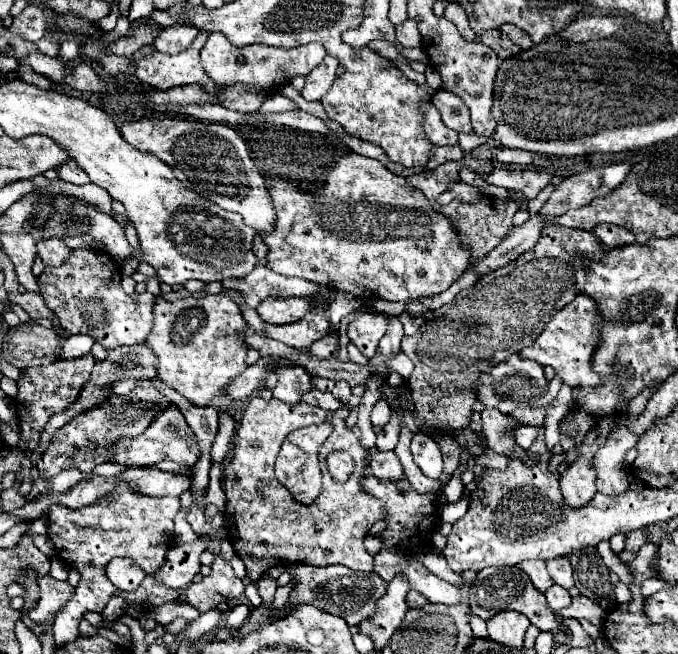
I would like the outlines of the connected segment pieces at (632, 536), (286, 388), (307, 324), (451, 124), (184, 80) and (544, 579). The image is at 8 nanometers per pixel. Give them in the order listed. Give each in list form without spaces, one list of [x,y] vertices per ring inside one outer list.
[[[639,528],[639,530],[629,532],[629,534],[627,534],[627,540],[625,540],[625,548],[623,548],[623,552],[617,554],[617,558],[619,558],[623,564],[629,564],[629,562],[637,556],[639,548],[641,548],[643,544],[647,544],[647,542],[649,542],[649,540],[647,540],[645,528]]]
[[[279,364],[277,370],[279,384],[273,390],[273,398],[285,402],[285,404],[299,404],[303,394],[311,390],[311,376],[303,366],[291,366],[291,364]]]
[[[223,288],[222,294],[229,297],[235,302],[239,308],[241,308],[242,315],[247,324],[251,326],[251,330],[255,330],[257,334],[261,336],[267,336],[267,338],[273,338],[273,340],[279,340],[287,346],[295,346],[295,348],[305,348],[307,344],[311,344],[313,340],[319,340],[323,336],[327,336],[327,332],[331,332],[331,324],[329,320],[319,314],[317,310],[311,310],[307,312],[299,322],[293,322],[293,324],[285,324],[285,326],[275,326],[275,324],[267,324],[263,322],[257,311],[253,308],[249,308],[244,302],[243,296],[230,289]]]
[[[439,90],[431,96],[431,102],[439,110],[443,124],[447,128],[453,128],[463,134],[475,134],[471,120],[469,120],[469,108],[465,106],[463,100],[459,100],[459,96],[455,96],[453,92]]]
[[[201,32],[199,38],[191,44],[191,48],[169,56],[163,52],[151,52],[143,58],[139,58],[133,64],[133,72],[137,80],[143,80],[143,84],[151,84],[153,88],[169,90],[173,86],[185,86],[185,84],[203,84],[207,92],[219,92],[215,82],[203,72],[199,62],[199,50],[201,44],[207,40],[207,32]]]
[[[525,560],[523,564],[519,564],[519,568],[523,568],[529,576],[531,576],[531,582],[541,590],[541,592],[547,592],[555,582],[551,580],[549,572],[547,572],[547,566],[545,566],[545,560]]]

